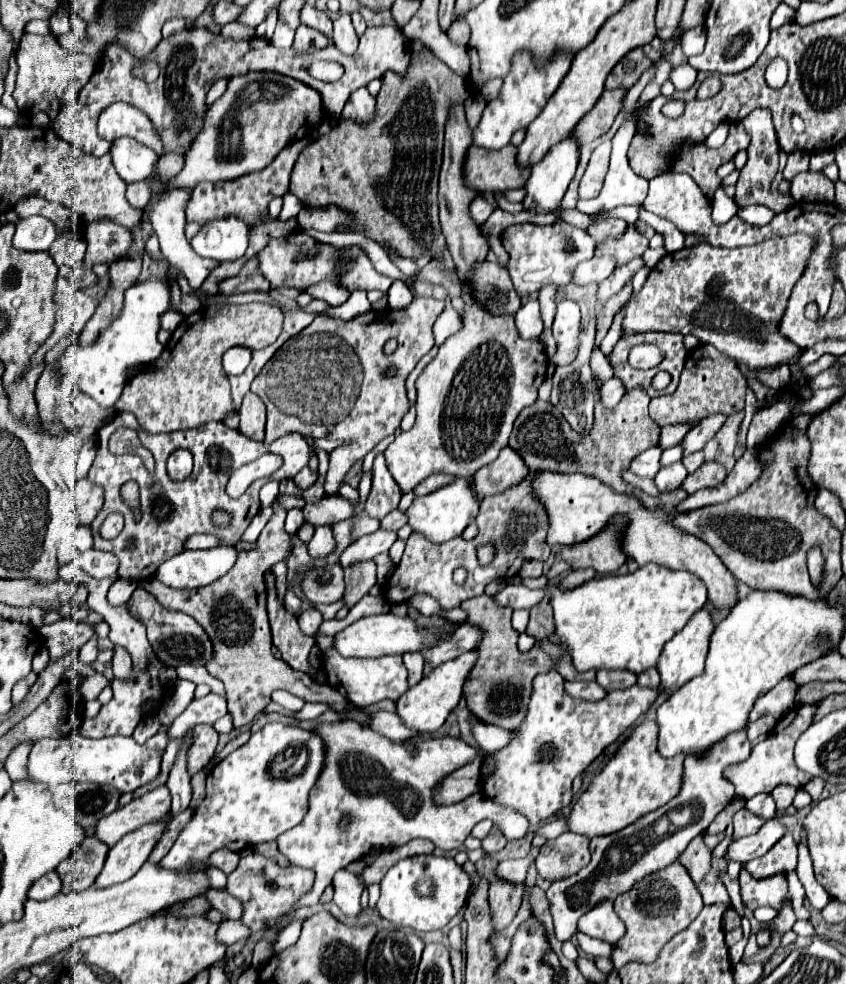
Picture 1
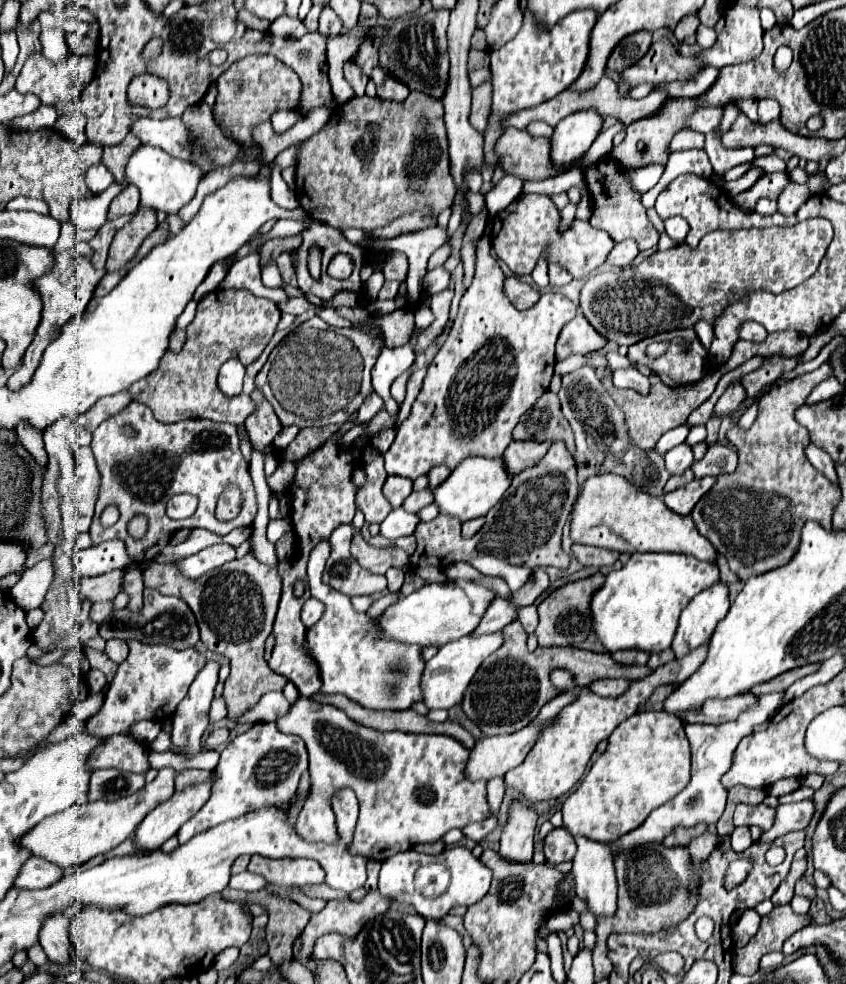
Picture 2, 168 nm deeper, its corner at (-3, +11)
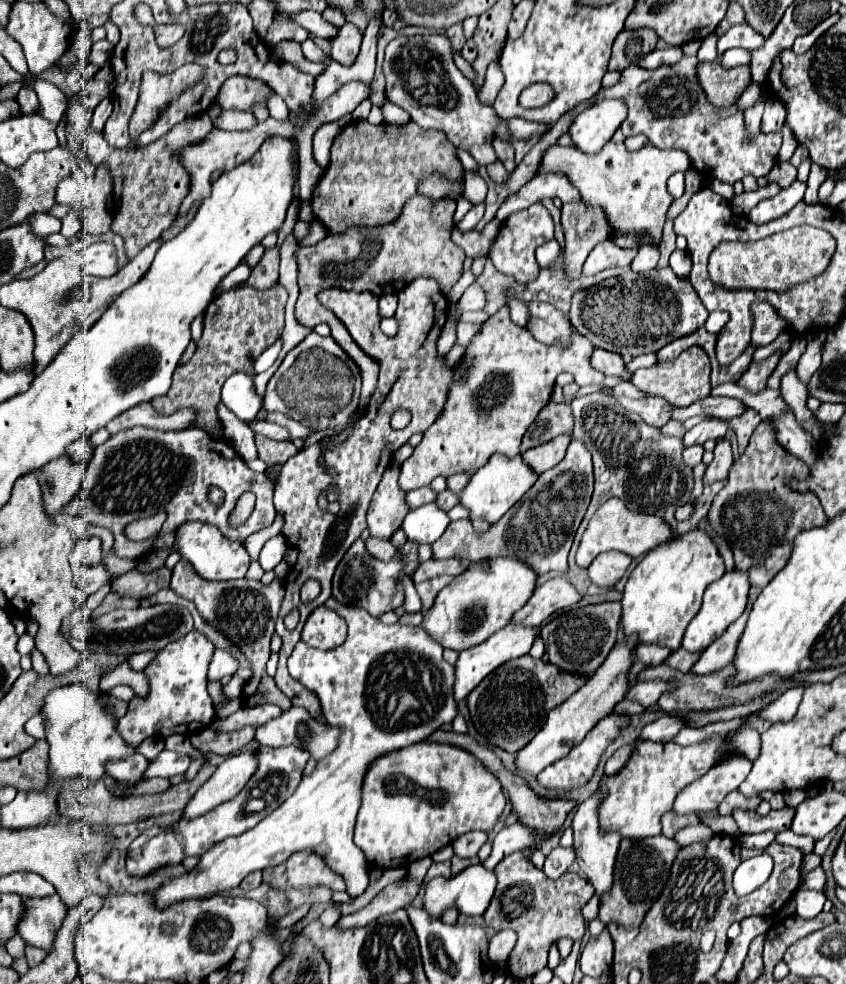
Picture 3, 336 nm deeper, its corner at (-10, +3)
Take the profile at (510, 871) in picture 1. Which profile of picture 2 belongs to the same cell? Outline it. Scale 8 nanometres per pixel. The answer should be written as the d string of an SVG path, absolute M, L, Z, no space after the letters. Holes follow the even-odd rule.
M637 712L627 722L621 722L603 756L591 766L579 788L563 804L563 822L571 834L581 834L597 842L615 842L633 828L639 828L651 810L669 802L689 782L691 750L683 732L683 722L667 712Z

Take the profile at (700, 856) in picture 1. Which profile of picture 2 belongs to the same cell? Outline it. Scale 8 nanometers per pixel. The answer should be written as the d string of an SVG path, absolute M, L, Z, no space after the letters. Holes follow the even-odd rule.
M697 824L697 826L693 826L693 828L681 828L681 826L679 826L679 828L675 828L675 832L671 832L671 834L663 840L663 844L667 844L667 846L675 846L675 844L687 846L691 838L701 836L705 830L707 830L705 824Z

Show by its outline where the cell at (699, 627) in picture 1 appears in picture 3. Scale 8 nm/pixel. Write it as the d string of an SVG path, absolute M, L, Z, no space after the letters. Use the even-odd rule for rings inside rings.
M726 572L718 582L710 584L710 588L704 592L704 604L700 608L700 612L692 618L692 622L688 624L686 632L684 632L684 640L682 646L688 652L702 652L708 644L712 644L718 636L722 636L726 632L726 628L740 618L740 614L746 610L746 602L748 602L748 590L750 590L750 582L748 576L744 572Z

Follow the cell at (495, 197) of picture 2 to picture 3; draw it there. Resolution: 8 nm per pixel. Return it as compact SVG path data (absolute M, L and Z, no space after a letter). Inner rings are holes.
M542 174L532 178L528 184L524 184L518 192L510 194L504 204L500 206L496 218L502 222L506 216L512 216L514 212L528 208L530 204L544 200L544 198L554 198L558 196L562 202L582 202L580 192L560 174Z

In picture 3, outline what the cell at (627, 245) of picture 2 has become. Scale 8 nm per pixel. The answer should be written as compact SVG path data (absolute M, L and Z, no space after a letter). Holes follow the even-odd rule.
M642 246L642 248L638 250L638 254L636 254L636 258L632 260L630 270L634 270L634 272L648 272L648 270L652 270L652 268L656 266L658 256L660 256L660 252L658 252L656 248L652 248L652 246Z

